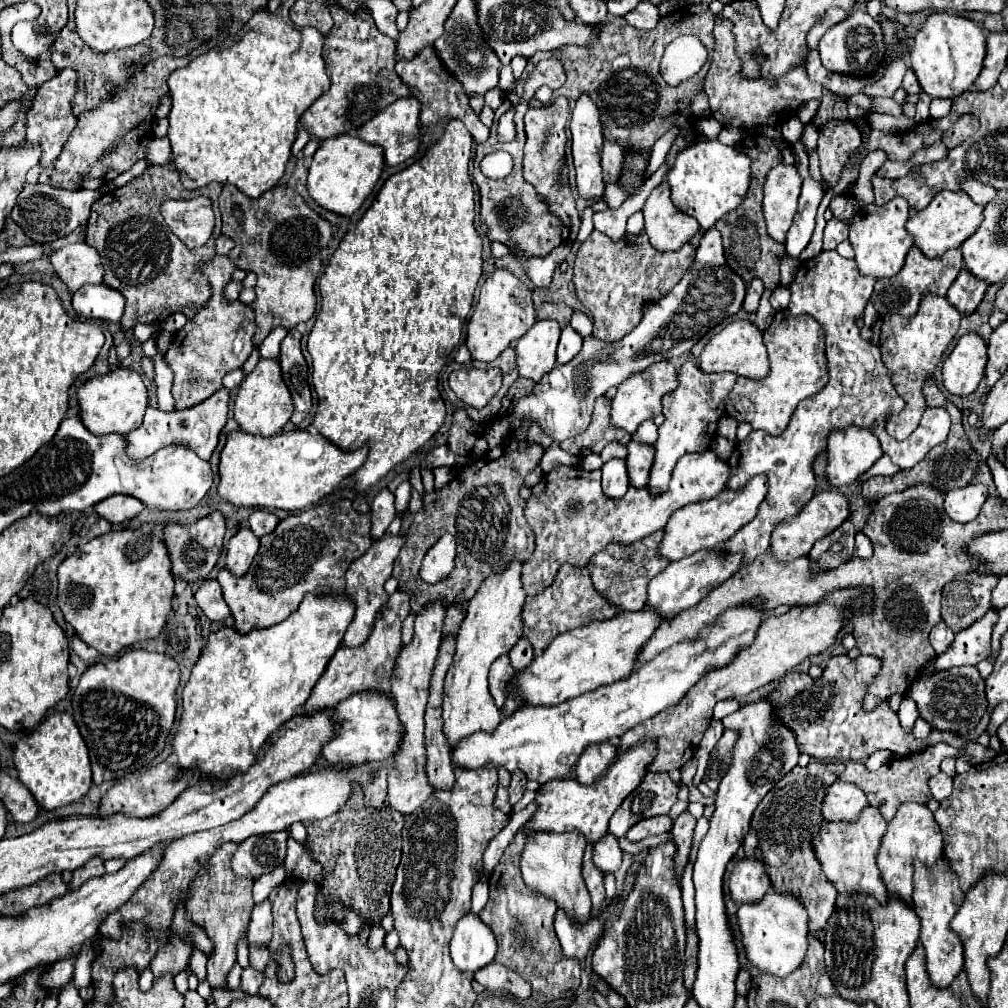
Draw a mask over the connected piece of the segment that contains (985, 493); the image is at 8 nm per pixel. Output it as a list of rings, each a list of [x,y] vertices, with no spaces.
[[[971,484],[965,488],[955,488],[945,496],[945,512],[955,522],[971,522],[979,516],[983,502],[989,498],[989,488],[985,484]]]

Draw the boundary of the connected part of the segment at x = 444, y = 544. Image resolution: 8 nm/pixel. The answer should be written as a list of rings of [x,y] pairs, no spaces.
[[[445,534],[428,550],[419,571],[423,582],[435,584],[451,572],[451,568],[454,567],[456,547],[455,536]]]

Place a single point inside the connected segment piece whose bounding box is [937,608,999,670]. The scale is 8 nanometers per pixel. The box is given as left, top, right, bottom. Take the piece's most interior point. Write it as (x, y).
(973, 644)

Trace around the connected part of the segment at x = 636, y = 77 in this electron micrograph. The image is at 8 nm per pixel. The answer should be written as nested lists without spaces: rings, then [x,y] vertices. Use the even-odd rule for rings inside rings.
[[[687,4],[687,8],[681,8],[669,16],[659,18],[655,30],[637,30],[625,22],[625,18],[613,18],[603,24],[591,26],[595,30],[595,40],[589,46],[563,46],[559,48],[559,60],[565,68],[567,82],[563,88],[555,92],[555,96],[565,96],[571,100],[577,100],[577,94],[591,94],[593,102],[601,110],[601,120],[605,126],[605,138],[609,142],[619,142],[625,150],[635,148],[637,152],[651,150],[653,144],[667,134],[673,126],[679,128],[679,136],[675,138],[669,154],[667,154],[667,166],[675,164],[675,158],[679,152],[683,152],[687,146],[691,146],[699,132],[695,128],[697,118],[693,116],[691,102],[697,94],[703,92],[703,78],[705,72],[701,70],[691,80],[683,82],[677,88],[671,88],[665,84],[659,62],[667,48],[667,44],[681,34],[707,34],[709,50],[713,48],[713,26],[715,16],[709,10],[709,4]],[[605,52],[605,76],[601,82],[601,68],[599,58]]]

